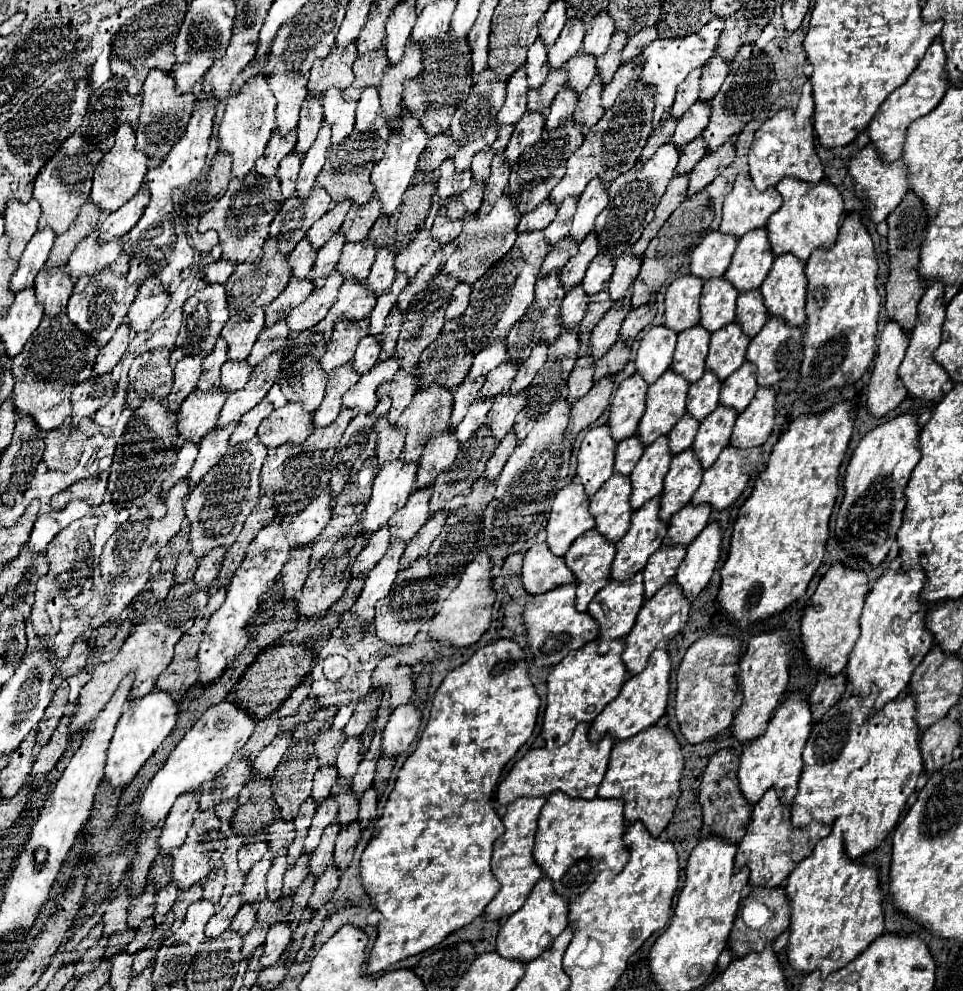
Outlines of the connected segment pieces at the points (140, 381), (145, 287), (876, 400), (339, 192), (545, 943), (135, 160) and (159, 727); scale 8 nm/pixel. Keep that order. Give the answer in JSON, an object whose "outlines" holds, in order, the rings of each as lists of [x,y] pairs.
{"outlines":[[[[155,347],[135,357],[129,371],[127,399],[129,407],[139,407],[147,397],[165,399],[175,381],[173,367],[169,363],[171,349]]],[[[149,277],[139,287],[139,293],[127,313],[127,321],[135,333],[141,333],[149,329],[149,325],[165,311],[165,307],[171,303],[169,291],[161,285],[157,277]]],[[[889,321],[879,337],[877,361],[869,381],[867,411],[871,417],[887,417],[907,397],[907,389],[897,377],[907,345],[909,335],[901,333],[899,323]]],[[[381,131],[375,133],[351,133],[347,139],[341,141],[341,145],[331,145],[327,151],[327,161],[317,177],[317,183],[327,189],[327,193],[333,197],[333,203],[339,203],[343,199],[351,199],[357,205],[367,203],[373,197],[373,183],[369,179],[369,173],[373,165],[381,159],[385,151],[385,139],[381,137]]],[[[543,877],[529,893],[525,905],[517,913],[513,913],[501,927],[497,935],[497,953],[511,961],[529,963],[537,959],[543,950],[549,949],[555,937],[561,935],[565,927],[567,927],[567,901],[557,893],[551,893],[551,881]]],[[[121,123],[119,131],[115,135],[115,145],[109,153],[105,153],[105,157],[99,161],[99,165],[95,167],[95,175],[93,175],[93,189],[91,189],[91,201],[95,205],[99,205],[101,209],[113,213],[115,209],[119,209],[121,205],[125,205],[143,185],[143,177],[147,173],[147,153],[139,151],[135,147],[135,129],[129,123]]],[[[153,689],[145,697],[129,701],[107,751],[105,781],[113,787],[125,787],[127,783],[131,783],[133,777],[143,767],[143,763],[157,751],[157,747],[173,731],[177,723],[177,713],[179,713],[179,703],[163,689]]]]}

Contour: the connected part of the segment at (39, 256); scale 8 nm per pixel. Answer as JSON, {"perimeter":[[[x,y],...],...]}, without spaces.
{"perimeter":[[[41,229],[37,231],[31,241],[27,243],[21,259],[19,259],[19,269],[13,273],[11,281],[9,281],[9,289],[11,291],[23,291],[27,287],[33,287],[33,279],[35,275],[43,269],[49,251],[53,247],[55,241],[55,233],[53,229]]]}

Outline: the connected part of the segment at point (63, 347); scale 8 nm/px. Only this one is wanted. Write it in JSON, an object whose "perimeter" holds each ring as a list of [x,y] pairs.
{"perimeter":[[[67,313],[45,317],[39,329],[31,335],[31,341],[27,341],[23,351],[13,359],[13,401],[17,411],[21,415],[35,417],[39,429],[43,431],[57,429],[63,423],[67,425],[71,421],[71,391],[91,377],[97,353],[99,343],[77,329],[69,321]]]}

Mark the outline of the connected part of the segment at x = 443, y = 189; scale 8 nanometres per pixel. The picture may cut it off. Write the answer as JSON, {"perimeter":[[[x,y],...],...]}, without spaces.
{"perimeter":[[[445,159],[441,163],[441,177],[437,181],[437,195],[441,197],[441,203],[454,195],[459,195],[468,189],[472,183],[472,175],[469,169],[457,171],[453,159]]]}

